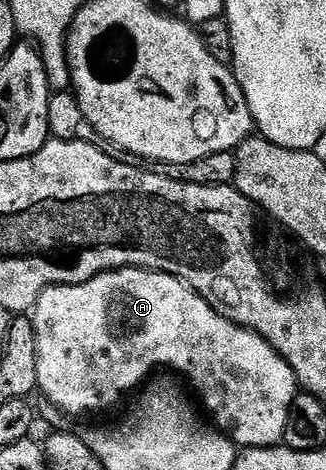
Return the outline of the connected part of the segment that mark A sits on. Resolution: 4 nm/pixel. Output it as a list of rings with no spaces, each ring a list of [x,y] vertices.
[[[126,266],[124,270],[110,270],[104,274],[98,274],[93,280],[82,282],[76,286],[50,286],[37,300],[33,311],[33,321],[37,332],[37,380],[39,390],[46,401],[52,402],[64,415],[71,414],[99,414],[102,410],[111,410],[119,401],[123,394],[130,390],[138,391],[159,370],[162,366],[168,366],[176,375],[184,374],[191,381],[190,389],[199,393],[198,401],[203,401],[202,409],[211,413],[210,421],[218,429],[222,430],[236,447],[250,448],[252,446],[277,446],[282,443],[285,424],[289,420],[289,408],[293,404],[295,395],[300,389],[299,381],[295,378],[293,368],[281,355],[276,352],[259,334],[247,330],[243,326],[238,326],[235,322],[223,315],[209,305],[209,303],[196,292],[193,287],[172,274],[166,274],[160,270],[145,270],[141,266]]]

